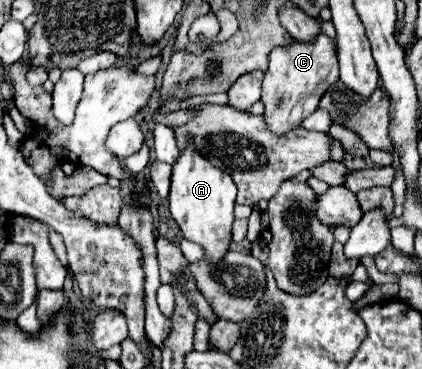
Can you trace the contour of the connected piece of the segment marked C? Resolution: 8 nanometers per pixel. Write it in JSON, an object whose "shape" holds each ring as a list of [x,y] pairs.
{"shape":[[[326,34],[314,38],[314,42],[290,42],[270,52],[270,64],[264,72],[262,102],[266,106],[264,116],[268,128],[274,134],[284,134],[298,128],[300,122],[318,108],[322,94],[338,80],[338,58],[336,44]]]}

